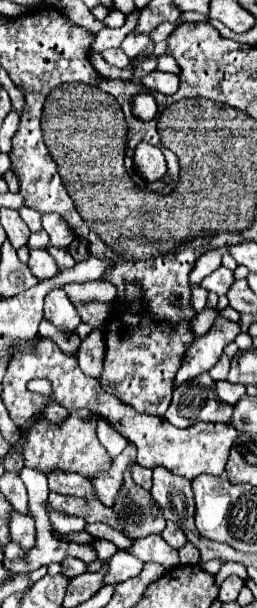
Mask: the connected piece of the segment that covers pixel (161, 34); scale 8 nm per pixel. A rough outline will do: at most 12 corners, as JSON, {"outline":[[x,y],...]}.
{"outline":[[160,24],[150,38],[162,42],[176,30],[178,24]]}

